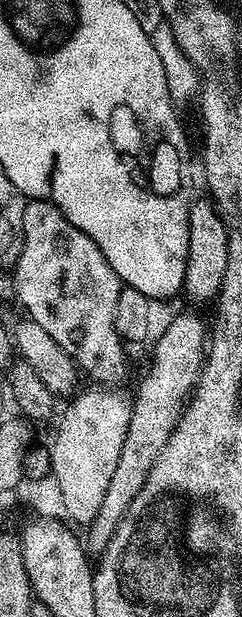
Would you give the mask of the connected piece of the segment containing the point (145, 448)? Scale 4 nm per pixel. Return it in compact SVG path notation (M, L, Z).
M176 316L157 338L156 349L152 352L152 365L140 382L136 400L134 396L131 401L130 426L126 430L126 442L122 442L122 454L118 454L118 466L114 466L114 474L110 477L110 486L106 486L106 498L102 498L98 514L94 514L91 524L86 528L86 548L89 553L99 554L106 550L110 538L114 538L124 515L130 510L130 502L134 502L134 498L138 498L138 490L146 486L146 478L150 478L150 470L158 454L162 454L195 389L206 359L209 336L209 325L206 320L204 324L202 317Z

